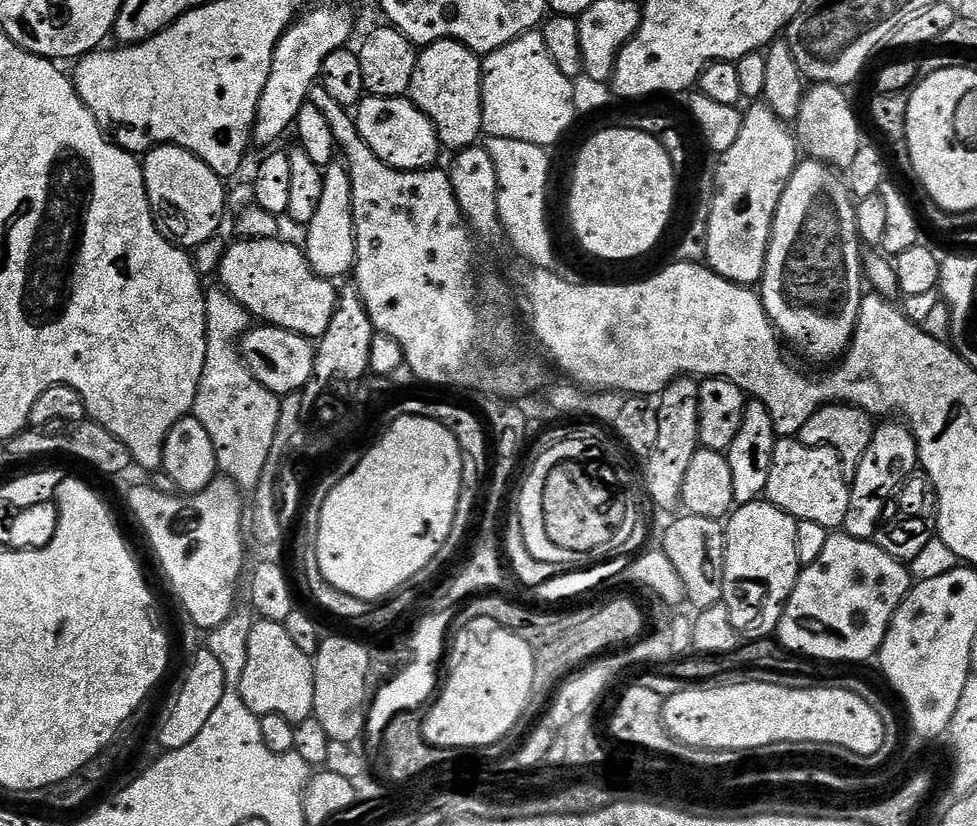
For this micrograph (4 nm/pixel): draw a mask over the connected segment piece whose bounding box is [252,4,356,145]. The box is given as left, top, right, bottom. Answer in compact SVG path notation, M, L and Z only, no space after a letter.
M324 4L307 12L308 9L293 20L272 55L272 69L266 78L252 127L252 139L257 145L282 139L284 131L295 125L302 106L308 103L310 90L317 87L322 62L326 62L334 50L345 47L356 28L356 16L348 4Z

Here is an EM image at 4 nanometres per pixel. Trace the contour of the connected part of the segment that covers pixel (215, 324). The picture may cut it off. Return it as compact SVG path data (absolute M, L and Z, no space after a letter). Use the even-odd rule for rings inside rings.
M223 290L209 291L206 296L206 330L208 345L206 346L206 366L202 370L202 378L198 382L196 397L192 403L191 415L196 417L202 426L206 426L206 434L210 434L210 442L216 447L216 467L228 479L233 480L241 490L255 490L259 479L269 467L267 456L274 452L272 443L275 431L278 430L281 397L274 395L262 382L250 374L244 365L244 357L237 347L244 333L249 331L250 317L232 296Z

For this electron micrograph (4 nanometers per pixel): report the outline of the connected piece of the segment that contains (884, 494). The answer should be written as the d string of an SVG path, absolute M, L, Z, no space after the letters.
M884 422L877 427L876 433L870 438L870 446L866 446L866 454L862 454L856 472L850 477L850 510L846 514L843 531L859 540L872 540L875 537L890 501L918 468L916 440L912 437L911 428L903 423L888 423L892 422Z

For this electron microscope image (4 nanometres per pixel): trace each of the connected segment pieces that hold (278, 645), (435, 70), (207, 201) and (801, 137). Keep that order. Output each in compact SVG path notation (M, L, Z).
M257 619L248 635L246 666L242 670L239 694L255 716L278 714L291 724L300 724L312 716L314 706L313 657L302 654L283 624Z
M439 40L427 45L416 58L410 99L432 123L441 149L473 147L484 132L481 57L456 40Z
M161 144L153 147L143 157L144 181L146 182L146 194L152 207L152 216L156 220L156 228L169 240L185 250L195 250L202 246L208 239L214 239L220 232L220 223L224 220L224 184L221 177L206 166L193 154L176 144Z
M818 84L804 93L804 101L794 121L794 135L805 157L821 161L833 169L847 169L858 154L862 137L856 112L848 101L843 87L834 84Z

